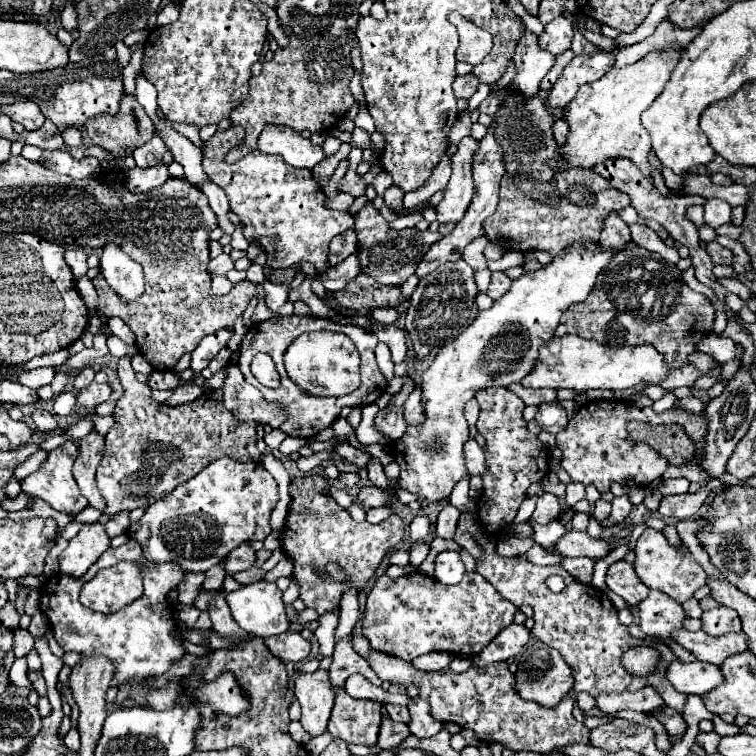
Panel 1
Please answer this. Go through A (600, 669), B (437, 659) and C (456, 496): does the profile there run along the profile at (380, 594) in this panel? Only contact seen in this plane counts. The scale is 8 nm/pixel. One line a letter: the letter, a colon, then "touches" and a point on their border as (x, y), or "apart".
A: touches (495, 589)
B: touches (431, 651)
C: apart

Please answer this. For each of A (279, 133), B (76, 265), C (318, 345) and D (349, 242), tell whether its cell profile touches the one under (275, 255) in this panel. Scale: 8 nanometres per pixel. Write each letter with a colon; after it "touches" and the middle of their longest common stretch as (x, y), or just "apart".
A: touches (282, 159)
B: apart
C: apart
D: touches (330, 242)

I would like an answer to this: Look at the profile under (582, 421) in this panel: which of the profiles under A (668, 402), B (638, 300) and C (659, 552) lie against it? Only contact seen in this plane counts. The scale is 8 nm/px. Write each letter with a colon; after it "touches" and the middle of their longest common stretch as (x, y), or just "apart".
A: touches (662, 411)
B: apart
C: apart

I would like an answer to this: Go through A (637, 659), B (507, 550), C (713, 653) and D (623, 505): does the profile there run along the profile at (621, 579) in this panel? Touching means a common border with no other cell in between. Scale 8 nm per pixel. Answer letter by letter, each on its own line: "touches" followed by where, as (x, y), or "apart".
A: apart
B: apart
C: apart
D: apart

